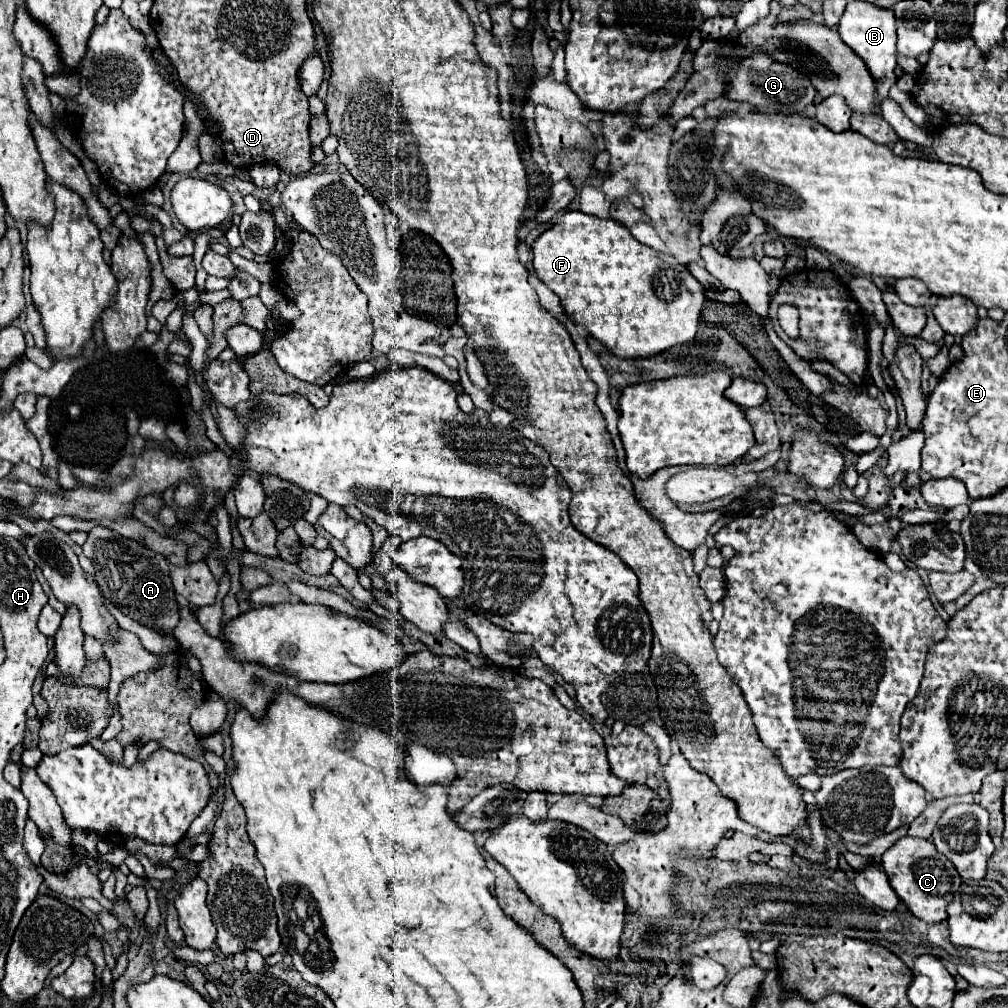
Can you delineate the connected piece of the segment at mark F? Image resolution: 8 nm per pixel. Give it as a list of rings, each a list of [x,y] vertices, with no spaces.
[[[567,211],[533,241],[531,249],[537,277],[559,295],[565,313],[617,357],[651,357],[695,337],[705,301],[703,287],[687,271],[687,267],[679,265],[671,255],[639,243],[625,225],[613,219],[585,215],[581,211]]]

